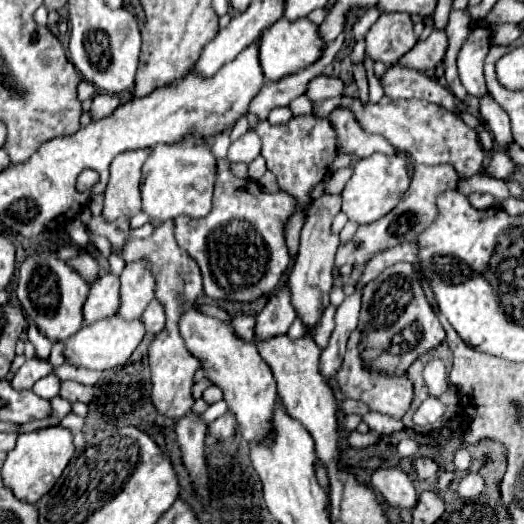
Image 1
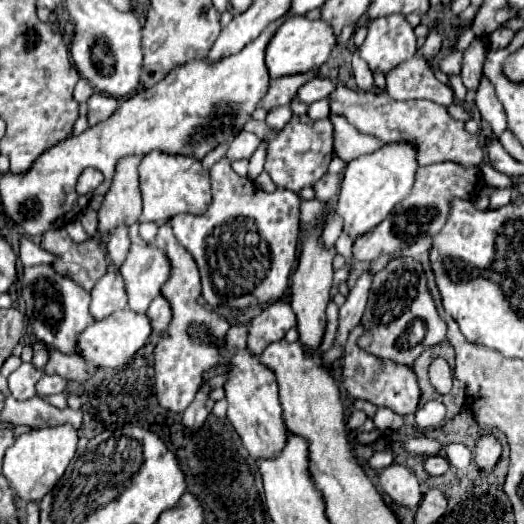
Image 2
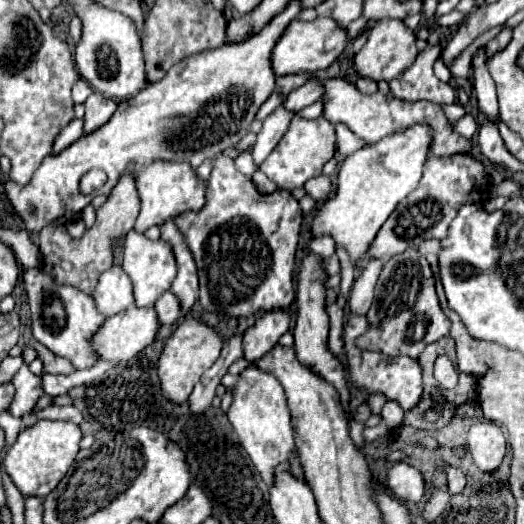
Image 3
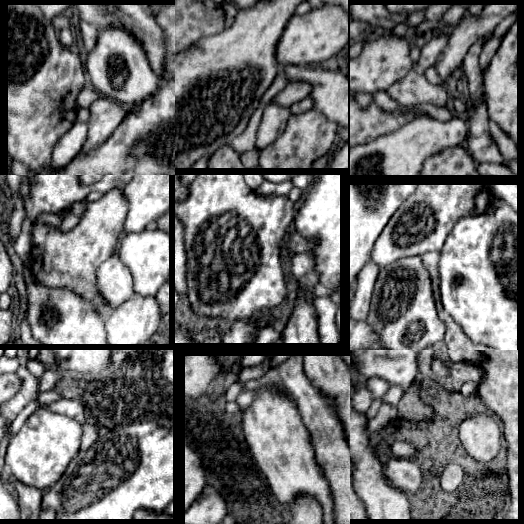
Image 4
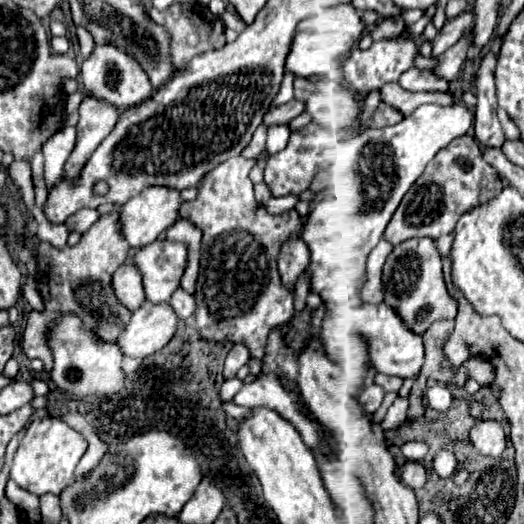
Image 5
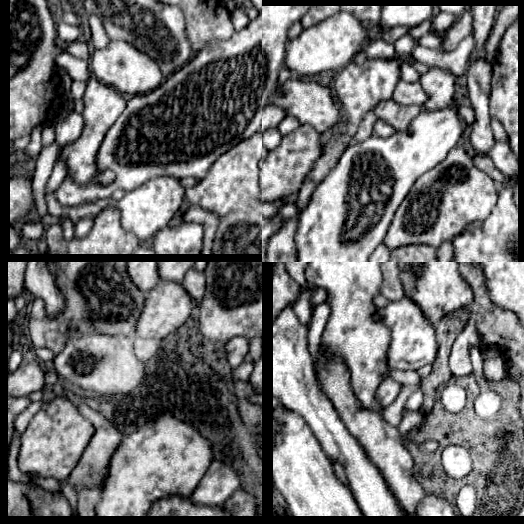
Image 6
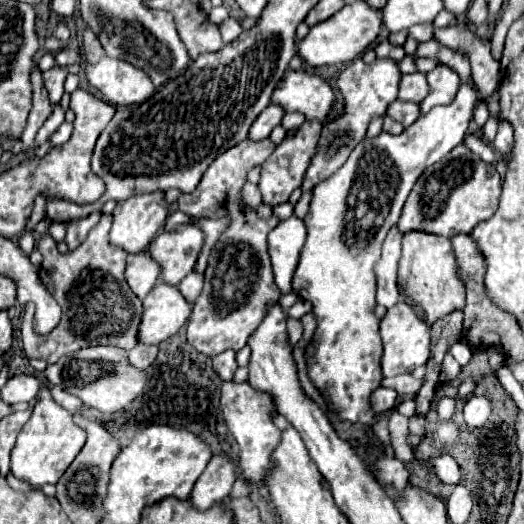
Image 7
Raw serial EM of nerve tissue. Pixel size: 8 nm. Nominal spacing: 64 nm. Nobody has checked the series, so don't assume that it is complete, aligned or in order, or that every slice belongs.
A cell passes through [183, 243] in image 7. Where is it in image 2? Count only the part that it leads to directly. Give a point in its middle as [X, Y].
[146, 270]

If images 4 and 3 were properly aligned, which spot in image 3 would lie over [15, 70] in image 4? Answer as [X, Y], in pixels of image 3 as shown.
[7, 66]

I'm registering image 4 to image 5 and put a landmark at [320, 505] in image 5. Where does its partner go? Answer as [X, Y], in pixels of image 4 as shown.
[329, 505]

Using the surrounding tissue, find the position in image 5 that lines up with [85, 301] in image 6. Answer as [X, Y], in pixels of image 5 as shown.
[78, 315]

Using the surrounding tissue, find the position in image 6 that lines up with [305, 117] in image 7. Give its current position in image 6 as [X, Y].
[298, 123]

